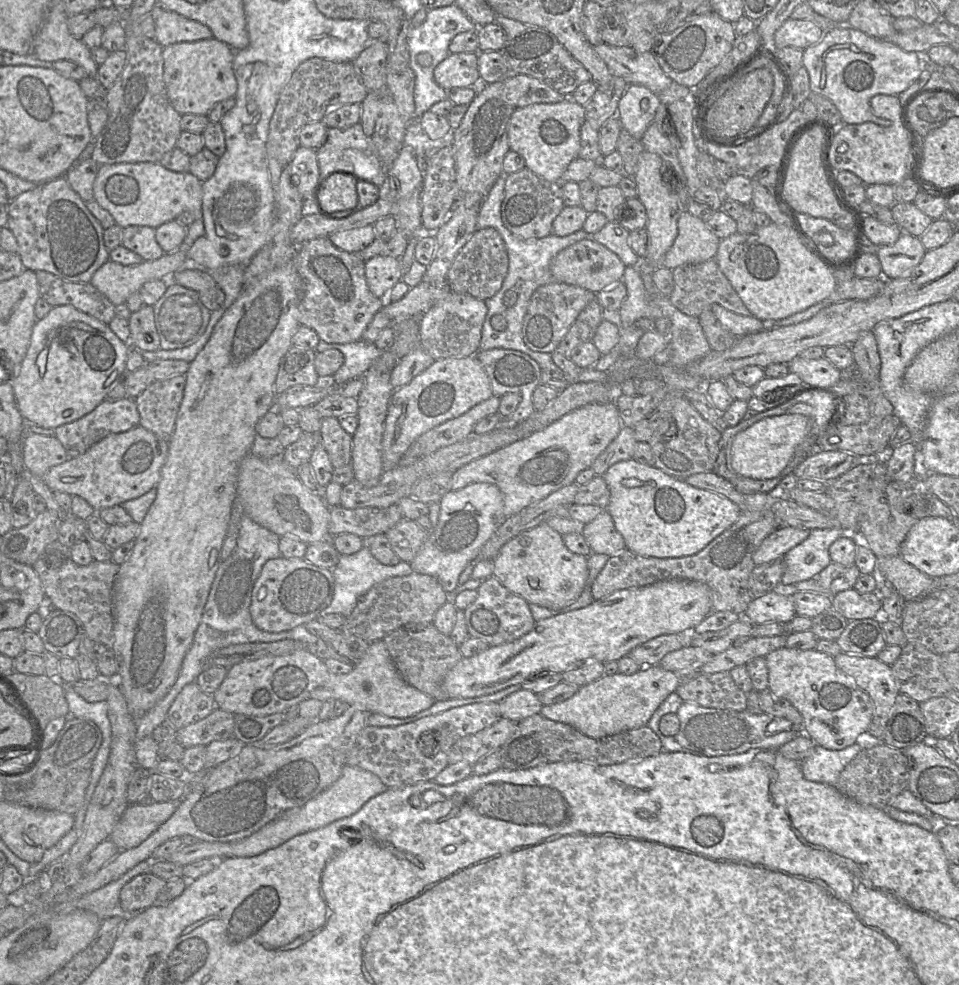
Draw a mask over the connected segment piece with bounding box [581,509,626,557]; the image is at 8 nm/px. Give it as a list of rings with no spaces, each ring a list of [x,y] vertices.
[[[606,509],[594,520],[584,524],[581,534],[591,548],[591,553],[612,557],[626,549],[625,541]]]

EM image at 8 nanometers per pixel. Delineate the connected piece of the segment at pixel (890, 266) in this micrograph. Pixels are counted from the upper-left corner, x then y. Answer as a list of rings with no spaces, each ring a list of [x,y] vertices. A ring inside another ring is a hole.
[[[903,232],[895,244],[881,246],[878,249],[882,276],[886,280],[904,276],[920,264],[926,252],[921,237]]]

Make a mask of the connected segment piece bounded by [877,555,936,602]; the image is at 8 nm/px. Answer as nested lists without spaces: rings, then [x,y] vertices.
[[[900,555],[877,558],[877,567],[906,602],[923,598],[936,590],[933,578],[903,560]]]

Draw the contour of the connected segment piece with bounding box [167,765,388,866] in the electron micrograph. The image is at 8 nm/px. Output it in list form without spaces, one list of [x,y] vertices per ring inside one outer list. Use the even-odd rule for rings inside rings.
[[[345,765],[341,776],[329,788],[311,798],[303,805],[284,811],[277,818],[250,836],[234,842],[207,842],[200,840],[194,845],[182,846],[171,854],[167,861],[185,866],[205,858],[218,861],[227,857],[256,856],[283,844],[296,835],[324,827],[334,821],[355,814],[370,799],[383,793],[387,789],[385,784],[383,784],[375,774],[350,765]]]

